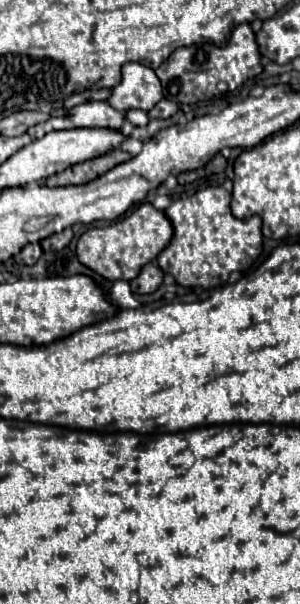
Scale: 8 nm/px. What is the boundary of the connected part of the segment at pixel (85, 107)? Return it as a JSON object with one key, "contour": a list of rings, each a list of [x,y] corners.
{"contour":[[[85,102],[67,112],[67,116],[49,118],[43,124],[37,124],[31,134],[41,138],[53,130],[71,130],[71,128],[115,128],[119,130],[125,122],[125,114],[115,110],[109,102]]]}

